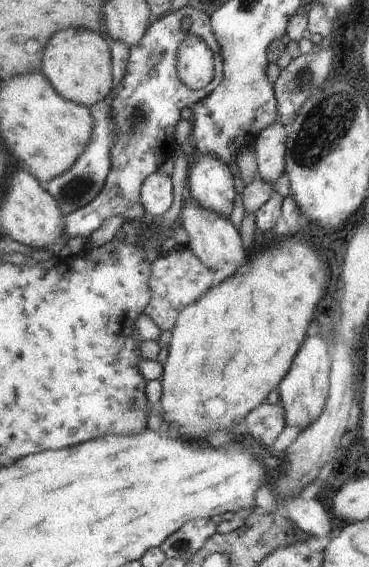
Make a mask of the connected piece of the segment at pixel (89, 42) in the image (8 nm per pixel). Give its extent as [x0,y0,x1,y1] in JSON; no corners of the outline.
[44,28,115,107]

